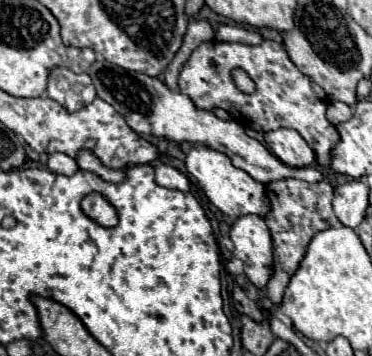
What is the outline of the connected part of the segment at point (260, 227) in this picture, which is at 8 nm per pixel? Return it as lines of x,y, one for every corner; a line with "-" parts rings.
253,214
241,216
231,226
229,236
235,244
235,256
245,264
245,276
259,290
265,290
273,266
273,242
265,220

